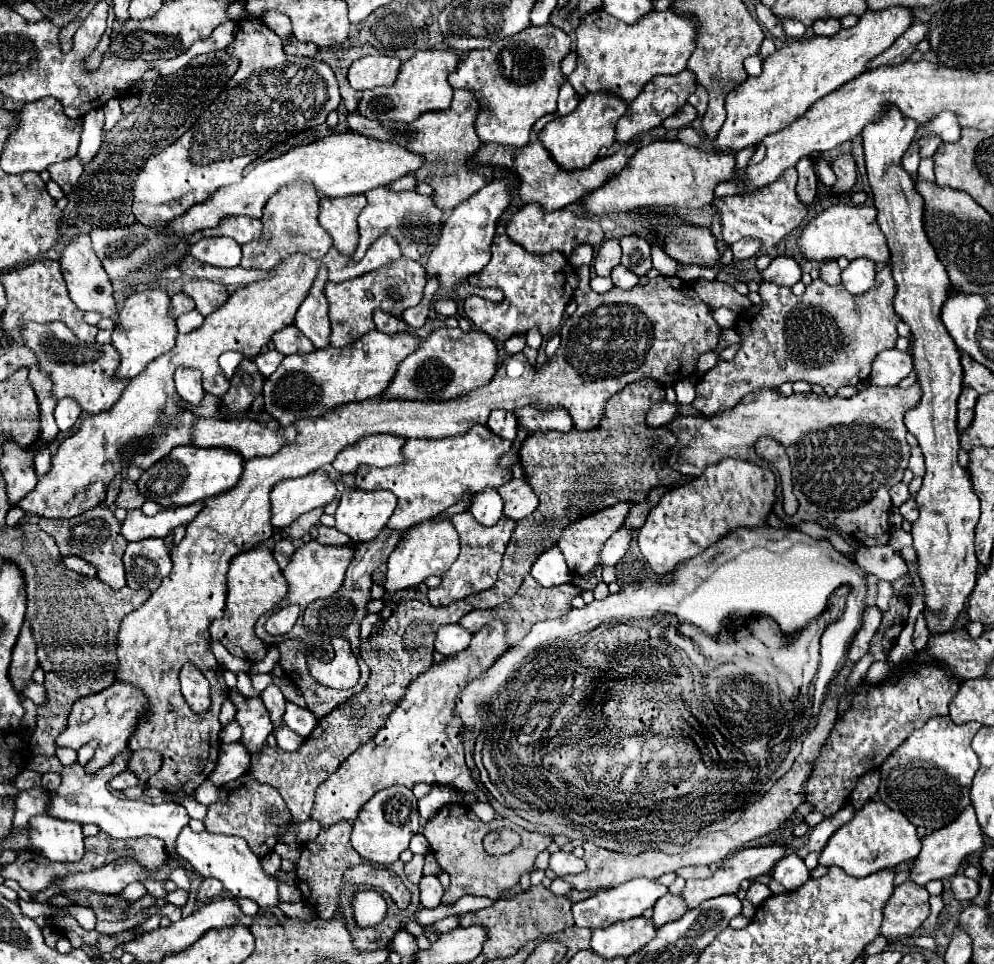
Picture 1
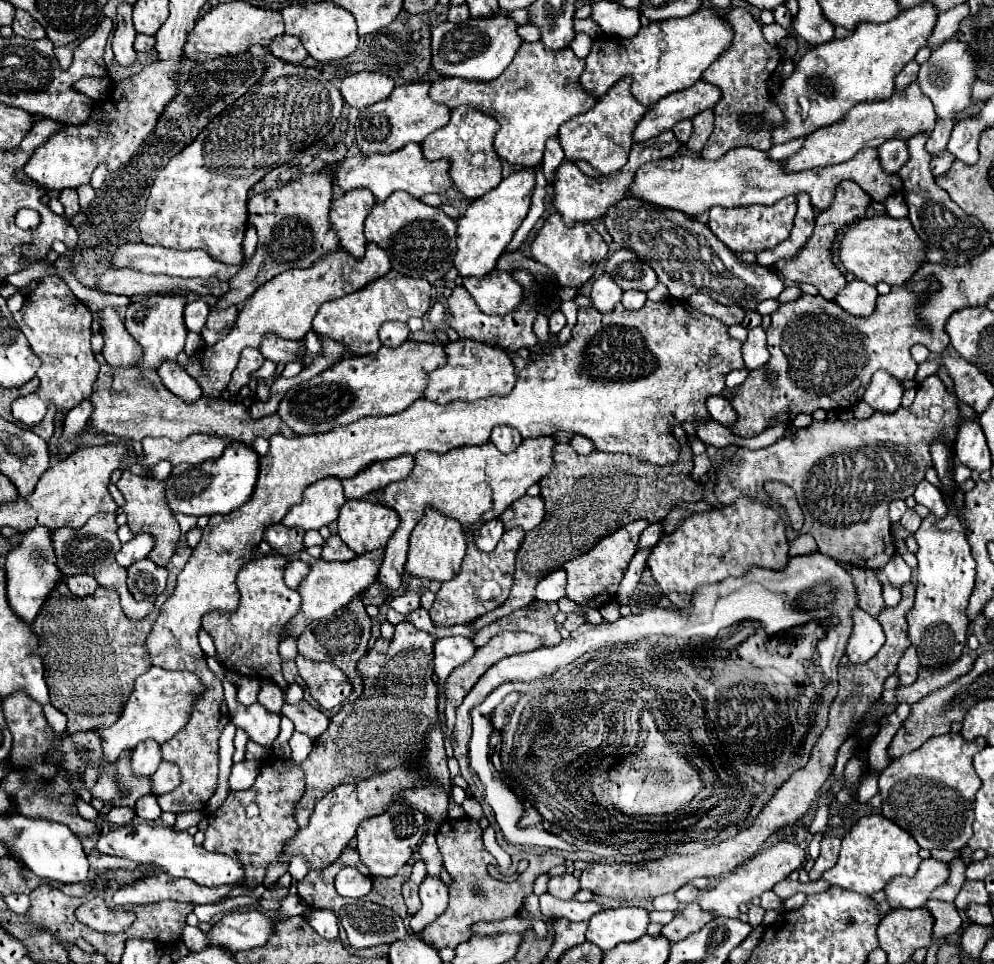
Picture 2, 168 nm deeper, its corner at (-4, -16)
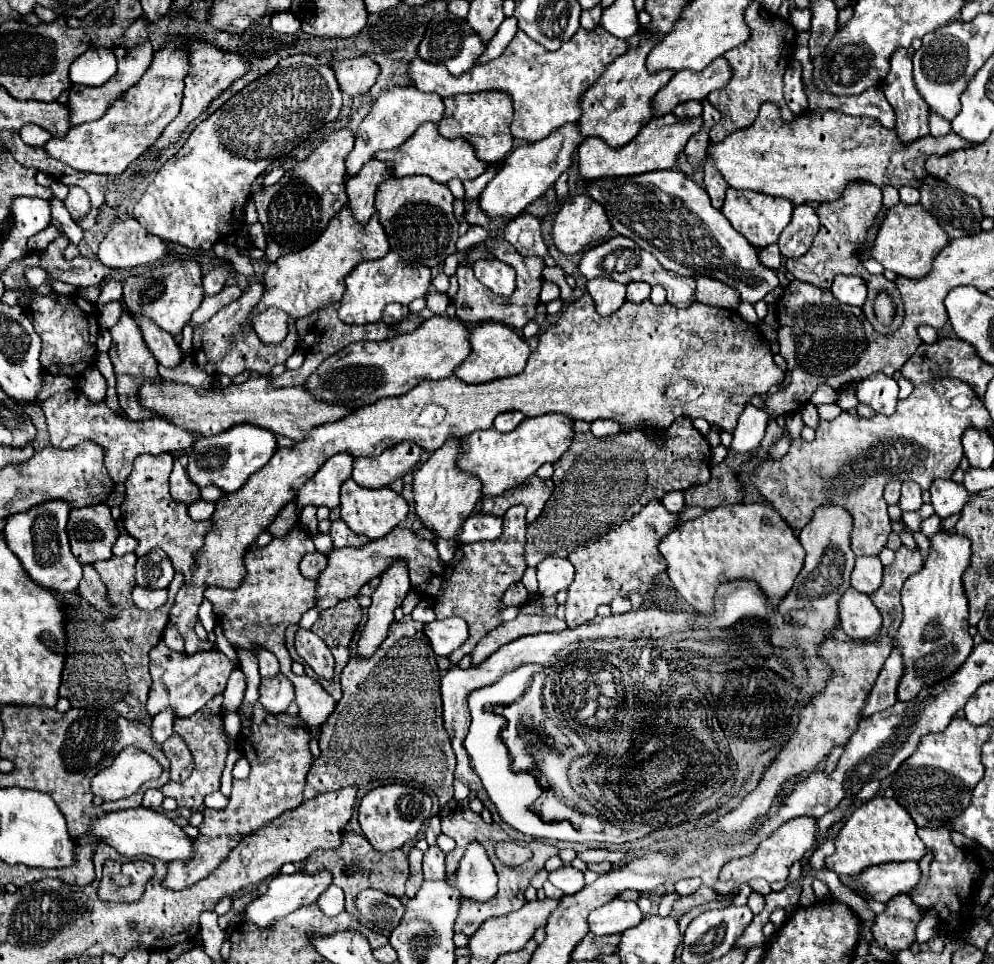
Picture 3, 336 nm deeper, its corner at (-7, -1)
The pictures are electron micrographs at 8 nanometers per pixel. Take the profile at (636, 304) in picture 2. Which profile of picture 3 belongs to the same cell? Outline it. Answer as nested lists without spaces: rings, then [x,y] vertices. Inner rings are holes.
[[[630,283],[628,285],[628,293],[626,293],[628,301],[638,303],[638,301],[644,301],[648,297],[650,297],[650,285],[644,285],[644,283]]]

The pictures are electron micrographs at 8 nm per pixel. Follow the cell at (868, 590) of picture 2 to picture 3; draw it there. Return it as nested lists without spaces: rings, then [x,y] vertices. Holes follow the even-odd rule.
[[[856,557],[856,567],[852,571],[852,587],[860,593],[874,593],[882,583],[882,563],[878,557]]]

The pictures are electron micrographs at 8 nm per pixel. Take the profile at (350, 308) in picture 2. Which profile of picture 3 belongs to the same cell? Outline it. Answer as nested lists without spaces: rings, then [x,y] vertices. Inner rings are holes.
[[[388,253],[382,259],[376,261],[364,261],[352,269],[352,273],[346,277],[346,291],[340,299],[338,315],[348,325],[364,325],[364,323],[378,323],[382,319],[382,311],[388,303],[402,303],[410,305],[414,299],[424,297],[432,285],[430,269],[424,265],[412,265],[406,261],[400,261],[396,253]]]

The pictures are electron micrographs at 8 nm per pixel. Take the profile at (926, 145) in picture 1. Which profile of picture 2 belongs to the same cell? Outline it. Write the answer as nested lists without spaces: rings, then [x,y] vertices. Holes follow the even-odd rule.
[[[947,40],[945,44],[933,48],[931,56],[921,64],[919,74],[917,74],[917,84],[919,84],[921,92],[933,102],[935,112],[937,112],[937,124],[935,124],[935,128],[927,140],[929,154],[939,154],[947,148],[949,134],[955,126],[953,116],[957,112],[963,112],[965,108],[969,108],[969,104],[973,104],[971,86],[975,80],[977,80],[975,56],[969,52],[969,46],[961,44],[959,40]]]

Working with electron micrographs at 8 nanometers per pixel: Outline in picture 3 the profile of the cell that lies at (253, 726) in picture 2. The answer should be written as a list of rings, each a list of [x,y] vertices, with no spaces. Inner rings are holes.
[[[280,673],[280,677],[262,679],[258,701],[270,715],[278,717],[278,715],[286,713],[292,699],[294,699],[294,687],[282,673]]]

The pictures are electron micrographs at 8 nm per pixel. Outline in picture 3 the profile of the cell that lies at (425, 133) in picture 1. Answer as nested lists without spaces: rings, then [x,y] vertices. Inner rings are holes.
[[[482,91],[474,95],[454,95],[444,99],[446,111],[442,121],[438,123],[438,133],[448,139],[466,139],[480,161],[488,165],[498,165],[504,161],[504,157],[512,151],[512,135],[510,135],[510,123],[512,123],[512,99],[508,93],[500,91]]]

